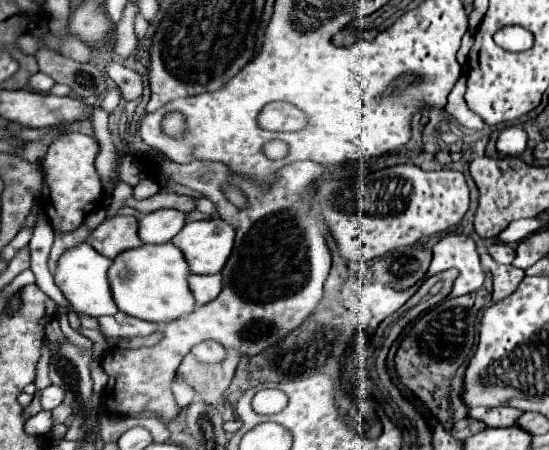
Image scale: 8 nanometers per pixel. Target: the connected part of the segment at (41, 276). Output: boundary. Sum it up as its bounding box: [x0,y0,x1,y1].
[29,211,69,309]

